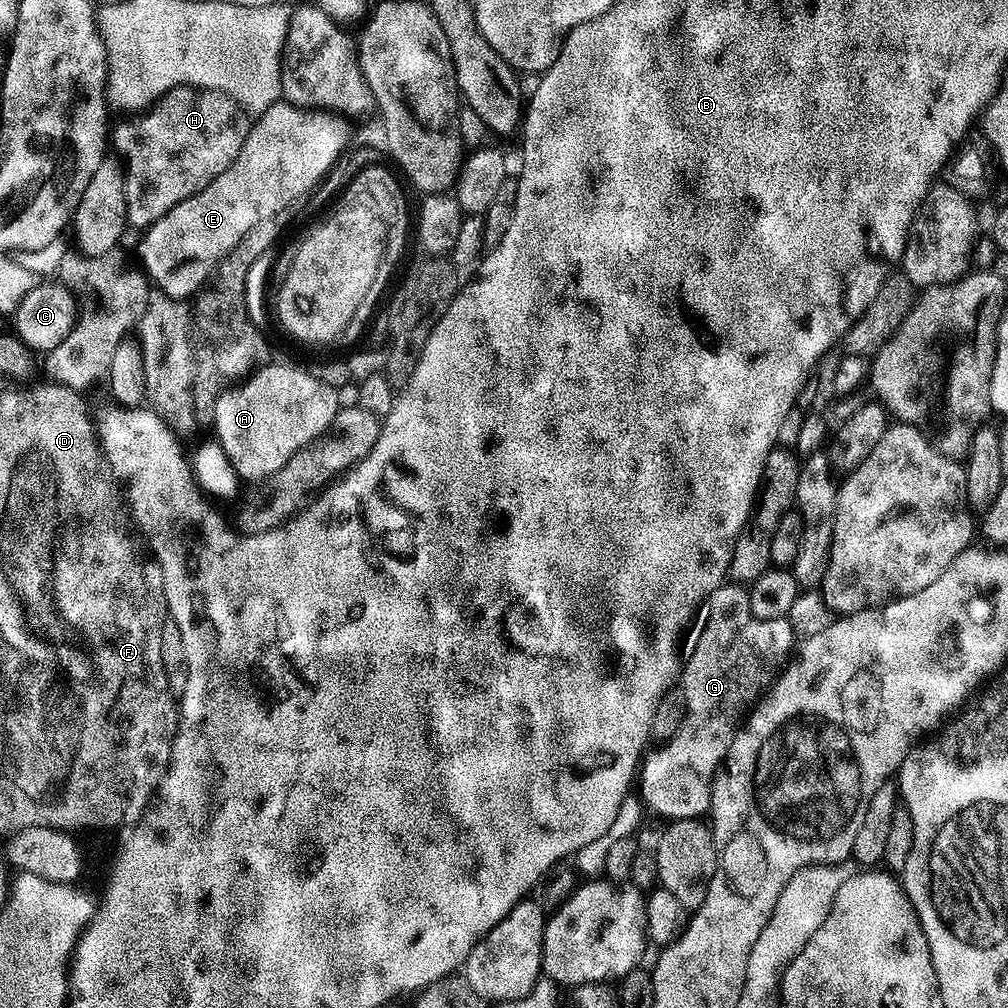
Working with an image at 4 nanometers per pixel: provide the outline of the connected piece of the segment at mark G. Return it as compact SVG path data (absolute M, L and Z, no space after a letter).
M725 582L712 591L706 601L707 612L708 621L692 653L689 656L687 653L682 664L682 687L688 707L686 718L671 739L657 747L660 748L657 752L649 751L643 757L638 772L638 795L641 801L647 807L649 804L658 815L668 816L669 821L700 818L709 811L712 782L730 750L730 742L736 736L750 706L755 705L771 688L794 652L794 633L790 621L787 618L763 620L754 615L750 610L748 588L743 584Z

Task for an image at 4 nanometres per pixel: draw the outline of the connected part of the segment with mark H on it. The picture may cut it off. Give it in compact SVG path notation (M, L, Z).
M175 88L156 101L139 119L125 120L128 120L125 124L120 124L117 128L115 125L111 129L110 140L111 143L116 143L117 150L121 152L119 155L126 165L124 189L128 224L140 228L139 230L147 229L149 224L158 222L158 218L174 210L178 202L186 202L186 198L210 186L210 182L214 182L214 178L218 178L218 174L222 174L222 170L226 170L234 162L234 158L238 158L238 150L242 150L250 127L249 113L226 94L209 88Z

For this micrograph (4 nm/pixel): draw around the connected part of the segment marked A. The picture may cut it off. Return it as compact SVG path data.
M268 364L265 368L257 367L243 382L220 393L216 400L214 436L220 441L222 450L230 458L232 469L241 481L262 482L273 476L282 470L282 466L286 466L286 462L290 462L290 458L294 458L298 450L331 429L334 418L342 407L340 396L332 389L333 385L329 381L308 372L303 372L292 364Z

